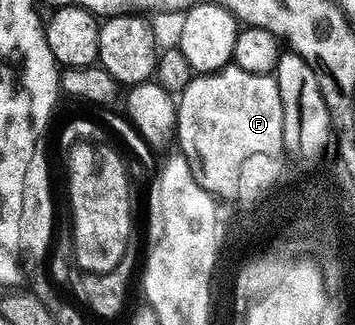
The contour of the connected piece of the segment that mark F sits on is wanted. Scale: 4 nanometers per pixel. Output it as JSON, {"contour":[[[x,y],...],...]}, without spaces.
{"contour":[[[234,66],[220,72],[192,75],[189,86],[178,93],[175,132],[179,136],[178,151],[188,160],[196,181],[226,196],[252,196],[266,188],[280,169],[279,95],[272,84],[274,75],[249,74]]]}

